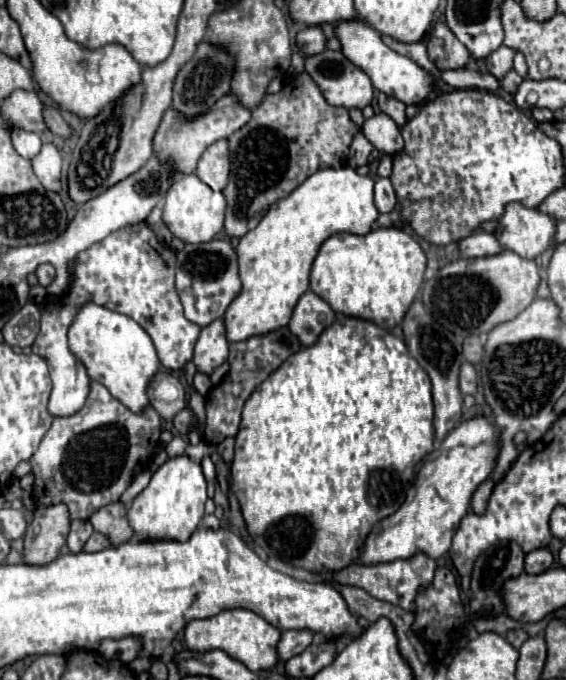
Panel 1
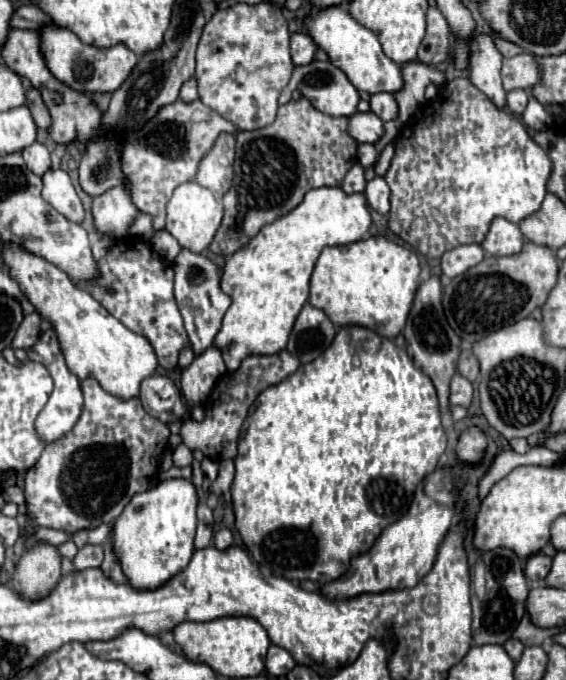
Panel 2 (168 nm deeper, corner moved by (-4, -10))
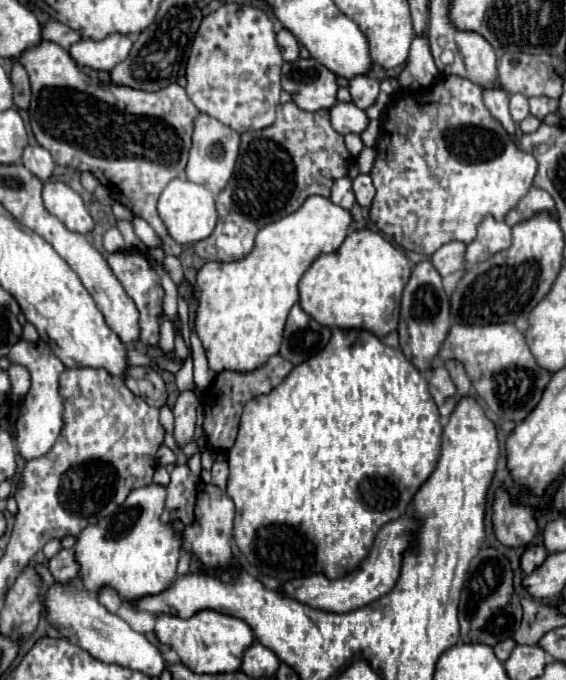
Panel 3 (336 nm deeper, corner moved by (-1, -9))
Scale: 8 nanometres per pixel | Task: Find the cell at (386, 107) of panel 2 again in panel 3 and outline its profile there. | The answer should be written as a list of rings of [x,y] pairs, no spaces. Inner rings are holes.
[[[357,75],[349,79],[349,93],[351,93],[351,101],[359,109],[367,109],[375,103],[379,95],[379,83],[369,75]]]

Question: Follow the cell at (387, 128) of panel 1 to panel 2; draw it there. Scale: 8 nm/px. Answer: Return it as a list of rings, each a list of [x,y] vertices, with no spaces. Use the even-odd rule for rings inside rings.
[[[358,112],[358,114],[350,116],[348,130],[350,130],[350,136],[356,142],[360,142],[360,144],[364,144],[364,142],[366,144],[376,144],[384,136],[384,122],[372,112],[368,112],[368,114]]]

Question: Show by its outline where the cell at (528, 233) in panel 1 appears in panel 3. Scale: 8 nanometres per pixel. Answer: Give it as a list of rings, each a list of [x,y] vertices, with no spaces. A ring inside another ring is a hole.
[[[487,215],[477,227],[477,237],[465,249],[465,263],[481,263],[489,257],[489,253],[497,253],[511,245],[511,227],[507,223],[495,221]]]

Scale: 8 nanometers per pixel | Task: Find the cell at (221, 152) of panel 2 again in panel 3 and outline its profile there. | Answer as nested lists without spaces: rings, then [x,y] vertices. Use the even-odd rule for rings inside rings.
[[[199,113],[193,121],[193,137],[191,137],[191,151],[189,151],[189,163],[185,167],[185,175],[193,183],[201,183],[207,189],[211,189],[213,195],[219,195],[221,189],[230,181],[233,175],[233,167],[239,155],[239,143],[241,137],[231,127],[223,125],[221,121]]]

